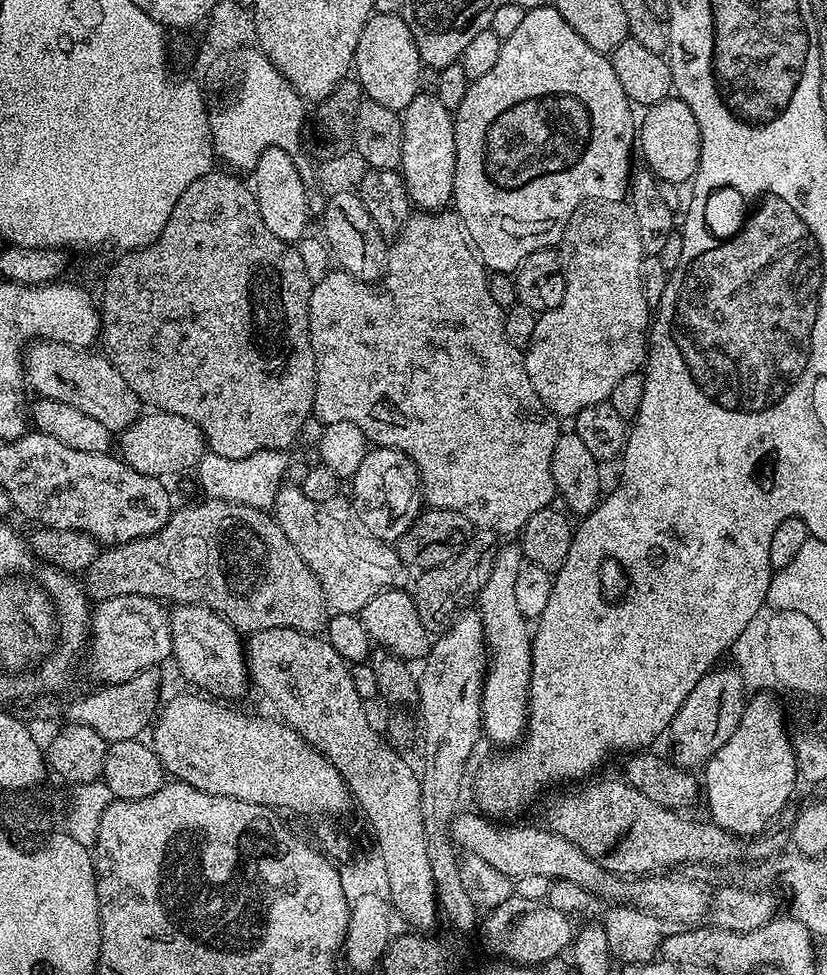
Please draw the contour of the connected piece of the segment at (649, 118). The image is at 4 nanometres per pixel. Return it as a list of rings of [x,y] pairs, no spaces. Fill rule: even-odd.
[[[669,98],[653,104],[643,113],[638,124],[638,152],[644,155],[657,181],[684,186],[695,177],[700,165],[700,131],[690,106],[679,98]]]

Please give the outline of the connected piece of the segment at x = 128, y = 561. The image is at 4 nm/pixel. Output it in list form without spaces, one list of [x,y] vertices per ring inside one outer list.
[[[200,498],[197,504],[188,504],[185,508],[177,507],[173,511],[172,517],[166,522],[166,526],[162,526],[162,530],[158,530],[146,538],[138,538],[134,542],[105,547],[94,558],[94,562],[90,562],[88,571],[83,573],[82,584],[87,595],[98,602],[109,600],[115,596],[151,596],[153,600],[161,602],[172,600],[171,602],[175,605],[202,604],[204,607],[217,612],[224,620],[229,620],[235,628],[244,634],[251,634],[258,630],[270,630],[271,628],[293,628],[299,632],[316,634],[327,625],[330,619],[330,609],[318,578],[310,570],[310,566],[302,558],[302,554],[298,554],[298,550],[294,550],[290,538],[286,538],[286,534],[282,534],[275,515],[269,514],[263,508],[242,506],[238,502],[226,502],[211,498]]]

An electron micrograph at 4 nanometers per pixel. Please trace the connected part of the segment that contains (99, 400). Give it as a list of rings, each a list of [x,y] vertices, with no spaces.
[[[38,340],[27,345],[22,359],[24,383],[31,391],[32,388],[36,391],[37,397],[75,406],[90,414],[90,418],[102,422],[102,426],[114,434],[125,432],[142,414],[142,401],[138,394],[126,386],[122,374],[118,374],[108,357],[99,351],[59,344],[56,340]]]

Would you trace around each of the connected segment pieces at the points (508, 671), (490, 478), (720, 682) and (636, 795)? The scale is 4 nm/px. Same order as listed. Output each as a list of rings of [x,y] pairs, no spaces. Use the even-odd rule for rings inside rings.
[[[516,542],[502,546],[500,544],[495,551],[495,556],[492,570],[488,574],[488,581],[485,584],[483,581],[478,588],[478,593],[480,592],[478,613],[487,644],[487,672],[484,675],[484,686],[481,689],[481,722],[485,737],[488,738],[489,736],[496,744],[504,744],[500,746],[512,746],[525,735],[528,727],[528,695],[530,694],[533,633],[530,631],[529,617],[524,616],[522,610],[518,610],[518,601],[516,600],[515,590],[518,570],[522,570],[526,563],[521,545]]]
[[[416,210],[411,213],[410,219],[405,224],[400,235],[395,237],[394,243],[390,248],[388,258],[388,267],[382,279],[375,284],[367,284],[361,280],[356,280],[349,272],[343,270],[335,270],[336,272],[328,272],[321,280],[317,279],[312,285],[312,297],[308,303],[308,337],[312,343],[314,350],[314,358],[316,359],[316,393],[314,394],[314,406],[312,411],[315,419],[321,420],[321,425],[327,426],[336,422],[350,422],[354,426],[358,426],[362,434],[368,442],[381,448],[393,448],[402,454],[406,454],[414,462],[414,466],[420,475],[420,486],[422,489],[423,499],[426,501],[427,507],[441,508],[442,510],[454,510],[458,514],[462,514],[462,518],[466,518],[472,524],[473,529],[479,530],[488,528],[495,534],[501,532],[519,533],[524,529],[532,515],[538,511],[549,507],[557,499],[556,483],[554,482],[554,474],[552,473],[552,459],[554,458],[554,442],[558,442],[562,431],[561,421],[556,413],[550,411],[544,405],[542,398],[538,398],[538,390],[534,390],[534,385],[530,382],[530,374],[526,374],[526,366],[524,365],[524,352],[519,348],[510,346],[510,342],[506,342],[506,330],[504,329],[504,313],[505,309],[498,306],[498,302],[494,302],[494,298],[490,295],[488,289],[488,277],[490,275],[487,268],[480,261],[480,255],[476,253],[476,247],[472,245],[470,234],[466,230],[466,222],[462,222],[460,215],[455,210]]]
[[[717,666],[707,672],[698,682],[698,686],[694,686],[690,694],[686,694],[686,702],[682,702],[678,714],[674,714],[670,729],[671,759],[685,770],[703,769],[710,757],[718,750],[722,750],[726,742],[730,742],[730,734],[738,730],[738,722],[742,722],[745,703],[746,691],[742,674],[737,667]]]
[[[589,779],[573,792],[564,792],[548,804],[547,827],[562,838],[574,842],[607,872],[636,878],[649,870],[672,870],[680,866],[680,856],[692,852],[692,840],[684,848],[680,833],[686,828],[671,808],[650,802],[633,784],[620,780]]]

